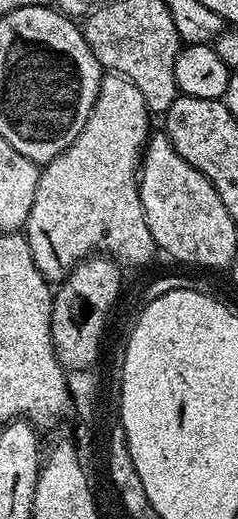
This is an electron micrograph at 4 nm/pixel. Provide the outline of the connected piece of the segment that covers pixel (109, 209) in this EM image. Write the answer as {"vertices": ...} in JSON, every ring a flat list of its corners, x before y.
{"vertices":[[104,73,99,95,93,104,93,112,89,116,85,128,81,128,81,136,77,136,77,140,73,140,73,144,69,144,69,148,65,148,65,152,58,154,52,162,46,163,40,169,37,196,33,196,33,208,27,217,25,237,29,244,29,252,33,252,33,264,37,264,41,276,46,278,48,283,58,284,65,281,76,264,85,258,92,257,96,252,102,252,106,257,114,258,124,267,143,266,154,254,157,254,155,241,149,232,149,224,145,224,145,208,141,208,141,196,139,195,139,172,143,164,143,149,147,147,147,140,153,133,151,118,153,119,152,111,148,110,145,104,145,96,141,96,141,92,137,92,137,84,133,84,128,78,122,78,120,74]]}

